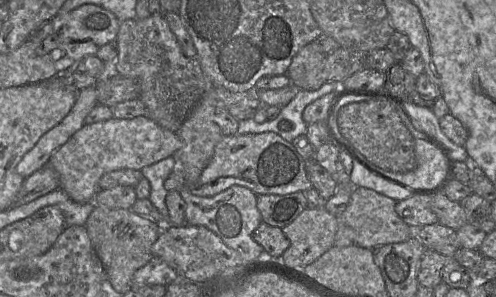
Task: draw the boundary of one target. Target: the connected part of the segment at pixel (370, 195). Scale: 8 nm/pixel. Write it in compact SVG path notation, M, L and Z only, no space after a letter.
M356 187L346 210L339 216L355 232L355 243L361 247L374 249L390 243L403 242L412 237L415 230L406 224L396 212L394 199L372 189Z

